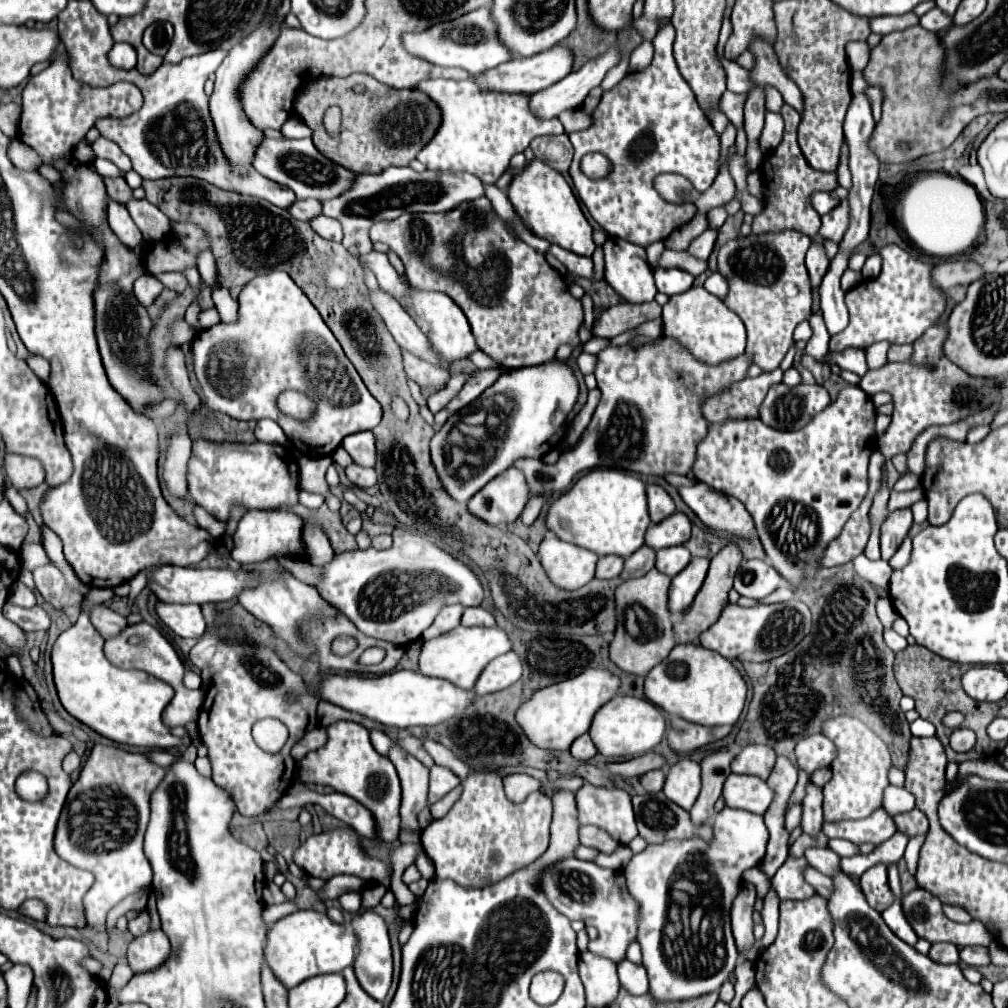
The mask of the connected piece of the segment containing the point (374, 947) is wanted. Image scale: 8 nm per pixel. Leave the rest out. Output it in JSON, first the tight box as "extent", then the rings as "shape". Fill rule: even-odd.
{"extent":[352,910,392,1002],"shape":[[[364,910],[364,912],[354,914],[352,930],[358,938],[358,954],[356,954],[356,962],[352,964],[354,974],[360,982],[360,986],[364,988],[364,992],[368,992],[374,1000],[382,1002],[386,998],[386,994],[390,990],[390,982],[392,982],[392,950],[390,950],[388,926],[380,916],[376,916],[376,912]]]}

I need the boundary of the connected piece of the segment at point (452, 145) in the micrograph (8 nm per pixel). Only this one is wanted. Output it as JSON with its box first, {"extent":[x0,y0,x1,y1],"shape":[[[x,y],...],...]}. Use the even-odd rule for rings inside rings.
{"extent":[414,78,562,184],"shape":[[[474,78],[468,80],[424,80],[414,86],[440,106],[442,122],[432,142],[420,150],[420,160],[428,170],[456,170],[476,174],[482,182],[494,184],[508,168],[514,154],[524,152],[530,142],[546,134],[562,134],[558,118],[538,120],[528,110],[528,96],[508,92],[482,92]]]}

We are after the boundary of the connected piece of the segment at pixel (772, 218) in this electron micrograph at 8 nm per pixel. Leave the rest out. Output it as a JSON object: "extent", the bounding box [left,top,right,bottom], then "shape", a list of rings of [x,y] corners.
{"extent":[752,104,838,238],"shape":[[[788,104],[782,106],[780,114],[782,114],[782,118],[786,122],[784,140],[780,142],[780,146],[776,150],[772,150],[770,154],[764,156],[760,174],[764,178],[766,188],[770,190],[770,198],[768,198],[762,214],[758,214],[754,218],[752,232],[754,234],[766,234],[766,232],[796,230],[796,232],[802,232],[802,234],[806,234],[810,238],[816,238],[818,230],[820,230],[820,214],[816,214],[816,210],[810,206],[808,198],[816,190],[834,190],[838,186],[836,174],[834,172],[818,172],[818,170],[808,166],[808,162],[802,156],[802,150],[798,146],[798,140],[796,140],[800,114],[796,110],[792,110],[792,106],[788,106]]]}

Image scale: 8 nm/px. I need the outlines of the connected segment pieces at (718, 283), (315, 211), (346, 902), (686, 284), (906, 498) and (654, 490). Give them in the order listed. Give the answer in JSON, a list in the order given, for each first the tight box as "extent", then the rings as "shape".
[{"extent":[704,272,728,298],"shape":[[[714,272],[706,282],[704,282],[704,288],[708,290],[708,292],[712,292],[714,296],[718,296],[718,298],[726,298],[726,294],[728,294],[728,282],[726,282],[726,278],[720,274],[720,272]]]},{"extent":[288,198,322,222],"shape":[[[308,198],[308,200],[296,200],[296,202],[288,208],[288,212],[290,212],[296,220],[308,222],[308,220],[312,220],[314,216],[318,216],[318,214],[322,212],[322,206],[320,206],[320,202],[312,200],[312,198]]]},{"extent":[338,892,360,912],"shape":[[[346,892],[338,898],[340,906],[348,912],[358,912],[360,910],[360,892]]]},{"extent":[654,268,694,296],"shape":[[[656,268],[654,278],[656,278],[658,292],[668,294],[668,296],[676,296],[680,292],[690,290],[694,282],[692,274],[678,270],[678,268]]]},{"extent":[888,488,924,510],"shape":[[[914,488],[910,492],[892,492],[890,494],[890,502],[888,502],[888,510],[900,510],[900,508],[910,508],[914,502],[924,498],[924,490],[922,488]]]},{"extent":[648,484,676,522],"shape":[[[648,484],[648,510],[652,514],[652,522],[662,522],[664,518],[668,518],[670,514],[676,512],[672,498],[666,494],[666,490],[662,486],[656,484]]]}]

